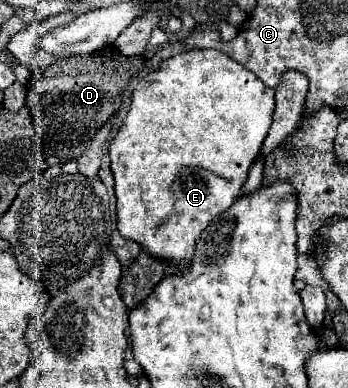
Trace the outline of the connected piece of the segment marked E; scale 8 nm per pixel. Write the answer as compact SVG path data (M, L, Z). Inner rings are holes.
M189 50L189 52L177 54L169 60L163 60L159 64L159 68L155 68L151 74L147 74L141 82L135 84L135 88L131 92L129 112L127 112L117 136L111 140L111 146L109 146L111 172L115 178L117 230L119 230L119 234L123 238L139 242L141 248L153 256L173 260L177 264L177 268L181 270L191 260L193 250L195 250L195 240L199 238L203 228L207 228L215 216L225 212L239 198L241 186L247 180L247 172L249 172L251 164L255 162L255 158L259 156L261 144L263 144L263 140L269 132L269 126L273 122L273 110L275 110L275 90L265 86L251 70L247 70L245 66L239 66L235 60L231 60L227 54L223 54L219 50Z

